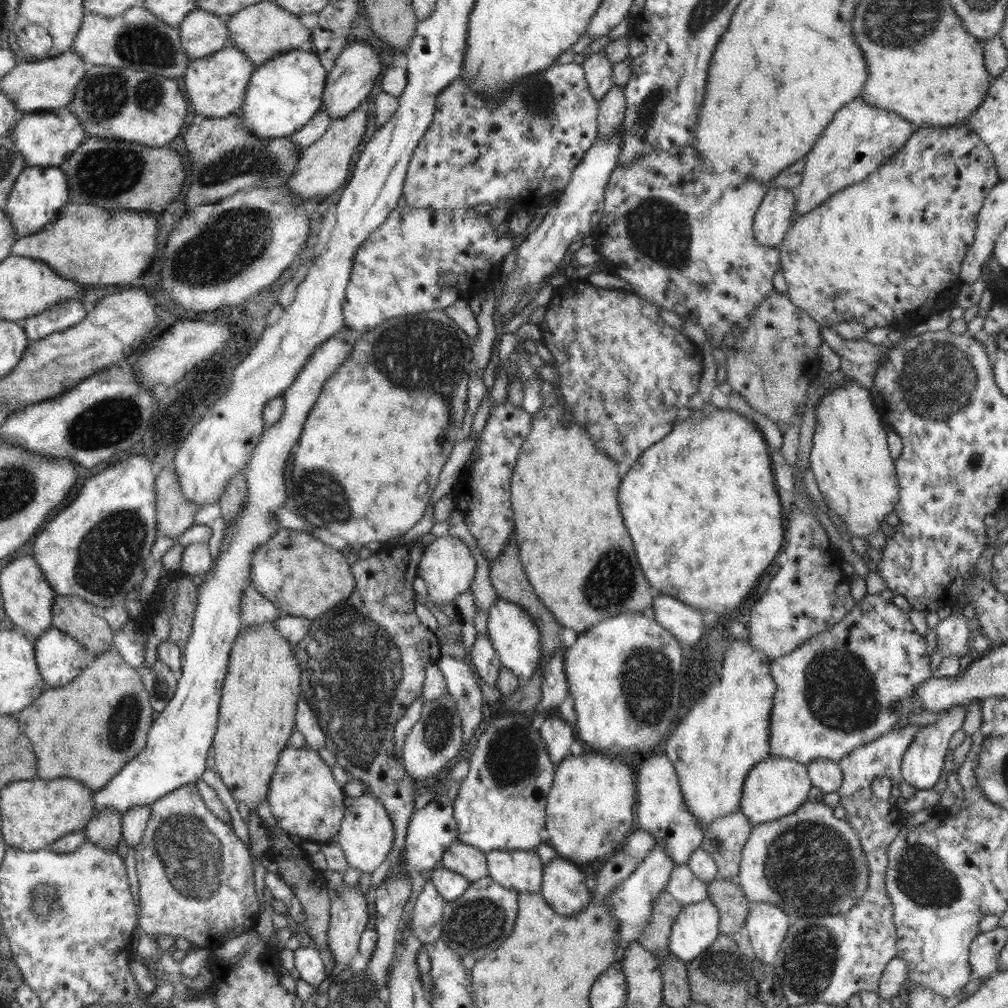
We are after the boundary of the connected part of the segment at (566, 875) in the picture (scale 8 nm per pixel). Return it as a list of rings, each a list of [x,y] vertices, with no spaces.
[[[560,856],[543,865],[541,895],[544,901],[563,916],[575,916],[586,909],[591,894],[585,885],[585,875],[572,861]]]

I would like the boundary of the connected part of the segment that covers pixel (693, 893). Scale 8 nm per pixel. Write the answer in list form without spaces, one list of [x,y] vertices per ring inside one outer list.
[[[687,864],[675,865],[664,890],[682,906],[701,902],[708,894],[707,883],[694,876]]]

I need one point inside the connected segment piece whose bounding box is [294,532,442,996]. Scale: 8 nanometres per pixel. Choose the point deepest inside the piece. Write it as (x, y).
(361, 665)

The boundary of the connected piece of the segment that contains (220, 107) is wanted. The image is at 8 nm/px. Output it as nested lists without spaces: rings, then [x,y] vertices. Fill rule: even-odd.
[[[226,46],[214,52],[214,54],[191,60],[186,69],[186,74],[182,76],[184,89],[188,93],[191,108],[201,118],[224,118],[230,115],[239,115],[242,113],[244,105],[244,92],[254,67],[238,48]]]

